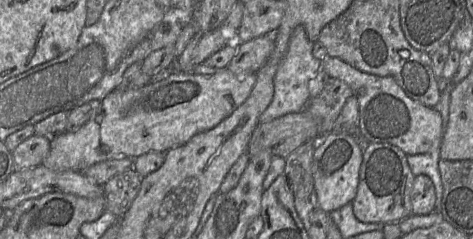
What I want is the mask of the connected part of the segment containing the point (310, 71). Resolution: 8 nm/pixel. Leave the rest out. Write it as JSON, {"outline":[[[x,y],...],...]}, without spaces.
{"outline":[[[298,25],[292,32],[289,47],[274,76],[274,96],[267,109],[259,117],[259,124],[270,122],[290,113],[302,112],[310,100],[308,83],[314,79],[323,61],[313,56],[314,43],[309,40],[306,30]]]}

